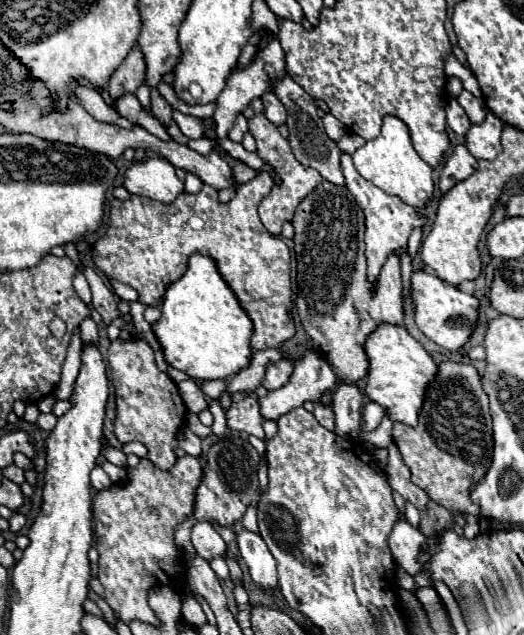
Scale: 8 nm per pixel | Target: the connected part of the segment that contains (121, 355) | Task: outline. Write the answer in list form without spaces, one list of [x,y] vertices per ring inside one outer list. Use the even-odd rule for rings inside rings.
[[[113,340],[109,346],[109,366],[117,396],[117,418],[113,422],[117,440],[121,444],[141,442],[147,448],[147,460],[161,470],[169,470],[177,460],[173,452],[177,448],[175,434],[183,426],[183,418],[187,414],[177,384],[157,370],[153,350],[143,340]]]

